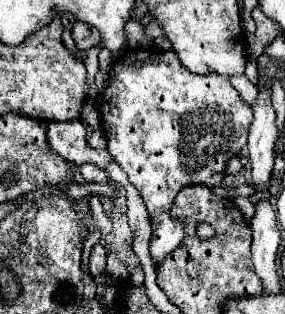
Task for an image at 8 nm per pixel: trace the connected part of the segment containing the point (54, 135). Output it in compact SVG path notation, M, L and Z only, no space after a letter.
M49 121L47 123L47 141L49 147L67 159L69 163L83 165L95 163L97 167L105 169L107 163L113 161L107 149L89 149L85 143L85 127L81 121Z

